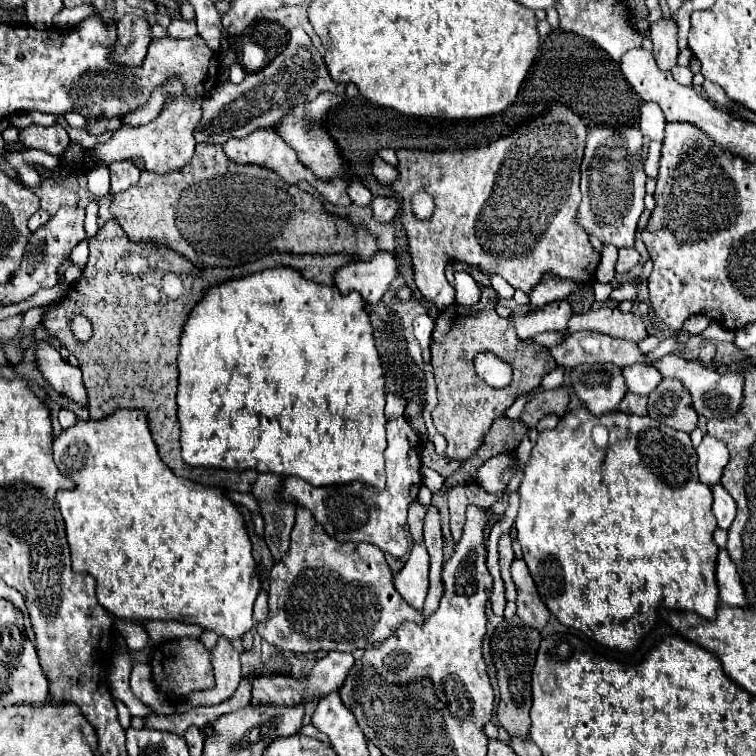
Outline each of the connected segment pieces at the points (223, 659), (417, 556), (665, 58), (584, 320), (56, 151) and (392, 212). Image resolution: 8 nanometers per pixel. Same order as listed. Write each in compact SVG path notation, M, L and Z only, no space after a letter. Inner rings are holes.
M219 637L215 649L211 651L211 661L215 669L217 683L209 693L201 693L201 697L193 697L189 705L177 705L179 713L185 713L197 705L217 705L227 701L241 681L241 659L235 647L227 637Z
M423 543L415 545L407 563L403 569L393 577L393 585L399 591L399 595L415 609L421 609L425 597L427 597L427 587L429 587L429 555Z
M673 19L657 21L649 29L649 37L653 41L653 57L657 61L657 67L663 71L669 71L677 65L677 25Z
M601 307L587 311L583 315L573 315L569 321L569 331L597 331L611 337L621 337L639 343L649 337L643 321L635 313L621 313L615 307Z
M29 125L25 129L19 129L19 141L25 147L41 149L51 155L63 155L65 149L69 147L69 135L61 125L51 125L51 127L39 127L39 125Z
M375 197L373 199L373 215L381 223L393 221L397 211L399 211L399 201L395 197Z

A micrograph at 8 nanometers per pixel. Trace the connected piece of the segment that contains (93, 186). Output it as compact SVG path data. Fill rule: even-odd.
M95 165L87 171L89 179L89 191L95 197L105 197L109 195L109 169L105 165Z

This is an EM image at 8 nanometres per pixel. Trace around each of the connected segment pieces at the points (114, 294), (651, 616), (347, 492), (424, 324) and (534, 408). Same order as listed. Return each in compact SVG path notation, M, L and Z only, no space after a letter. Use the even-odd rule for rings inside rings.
M107 221L95 237L89 237L89 263L81 277L69 287L67 297L55 305L45 317L45 327L55 335L71 355L79 359L79 369L83 371L83 383L89 397L89 413L93 419L101 419L115 409L145 409L149 415L149 427L153 441L159 449L165 465L177 475L191 481L201 481L203 475L193 471L181 459L179 445L179 421L177 421L177 349L179 333L191 307L201 299L203 289L221 283L231 277L241 277L253 271L263 271L271 267L293 267L299 269L307 279L321 285L333 285L333 273L355 259L345 253L333 255L293 255L293 253L269 253L261 261L225 269L213 267L211 279L199 279L203 273L189 263L185 257L169 249L153 249L147 245L137 245L125 237L123 229L115 221ZM173 273L183 283L183 295L169 297L163 291L163 277ZM83 315L93 327L93 335L87 343L75 339L69 331L71 321Z
M579 407L573 411L567 411L561 419L559 425L551 431L543 431L527 459L527 465L523 469L523 481L519 485L519 499L521 507L515 519L517 527L517 541L521 543L523 549L523 559L531 571L531 577L539 589L541 599L549 607L549 611L567 627L583 631L587 637L595 639L597 643L621 651L633 651L639 645L639 637L645 635L647 629L651 629L657 623L657 609L677 609L677 611L693 611L705 619L715 617L717 609L717 585L715 585L715 559L717 559L717 545L713 543L713 531L717 529L717 523L713 521L711 515L711 487L699 481L697 475L697 453L695 447L689 439L687 433L677 431L673 427L661 425L651 417L637 417L637 415L627 415L621 411L605 413L601 419L591 415L589 409ZM595 423L605 425L609 429L609 445L605 449L599 449L593 439L591 431Z
M397 417L387 423L387 449L385 449L385 471L387 471L387 487L383 493L363 493L359 483L343 483L343 485L325 485L313 487L307 481L297 477L281 477L281 489L277 497L281 501L289 501L295 507L309 509L313 519L323 527L323 531L333 537L335 541L345 543L373 543L383 553L391 553L393 557L401 559L407 553L407 537L405 537L405 523L407 511L413 501L417 501L419 487L423 485L421 479L421 459L419 459L421 441L409 423L403 417Z
M425 313L425 315L419 315L419 317L415 317L415 321L413 321L413 327L414 327L414 335L416 339L418 340L420 347L422 349L422 356L423 356L423 351L427 353L429 351L429 361L425 361L427 363L430 363L431 361L431 353L430 353L430 342L431 342L431 334L434 329L434 321Z
M565 387L543 391L525 407L525 411L521 413L521 421L525 421L529 427L535 427L537 421L547 413L563 415L567 405L569 405L569 393Z

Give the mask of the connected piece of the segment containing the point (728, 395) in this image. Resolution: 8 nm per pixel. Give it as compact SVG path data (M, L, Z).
M673 353L665 355L661 361L653 365L661 371L663 377L677 377L685 385L685 389L693 393L693 405L699 415L705 415L707 419L729 419L739 413L741 403L743 403L743 385L745 385L745 379L741 373L731 371L731 373L721 375L713 369L699 365L697 361L687 361L685 357L673 355Z

